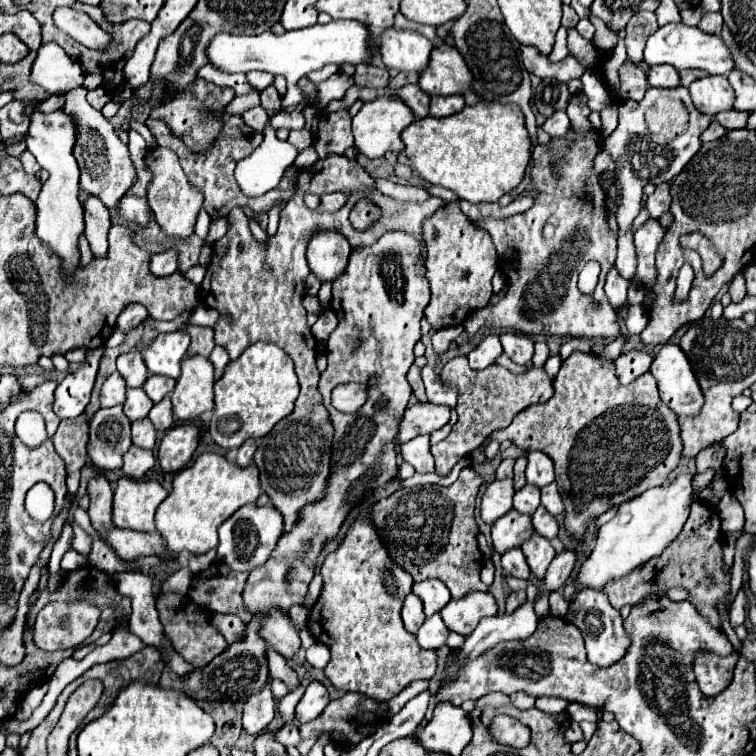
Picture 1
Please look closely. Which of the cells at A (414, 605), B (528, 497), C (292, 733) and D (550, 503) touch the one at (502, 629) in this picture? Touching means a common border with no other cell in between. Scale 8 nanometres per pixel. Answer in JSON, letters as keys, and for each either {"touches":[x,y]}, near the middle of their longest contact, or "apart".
{"A":"apart","B":"apart","C":"apart","D":"apart"}

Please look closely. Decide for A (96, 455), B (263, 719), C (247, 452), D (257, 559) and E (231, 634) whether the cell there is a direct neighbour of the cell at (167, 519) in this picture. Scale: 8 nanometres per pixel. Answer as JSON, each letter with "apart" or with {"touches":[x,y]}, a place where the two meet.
{"A":"apart","B":"apart","C":{"touches":[241,466]},"D":{"touches":[229,517]},"E":"apart"}

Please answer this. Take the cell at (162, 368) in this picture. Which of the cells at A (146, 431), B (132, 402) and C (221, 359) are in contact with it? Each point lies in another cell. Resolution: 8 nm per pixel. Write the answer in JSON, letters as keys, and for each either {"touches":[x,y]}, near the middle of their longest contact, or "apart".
{"A":"apart","B":"apart","C":"apart"}

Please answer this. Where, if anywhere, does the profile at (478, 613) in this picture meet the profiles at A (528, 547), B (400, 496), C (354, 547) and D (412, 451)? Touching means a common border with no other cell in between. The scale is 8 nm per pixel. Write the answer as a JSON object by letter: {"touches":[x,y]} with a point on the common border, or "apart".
{"A":"apart","B":{"touches":[470,592]},"C":"apart","D":"apart"}

